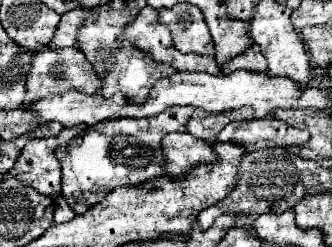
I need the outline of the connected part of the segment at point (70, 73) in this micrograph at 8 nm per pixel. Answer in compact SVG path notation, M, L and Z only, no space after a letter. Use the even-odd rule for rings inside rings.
M76 47L68 49L42 49L32 57L32 69L26 75L28 93L24 97L24 105L28 101L36 101L36 97L46 97L48 93L62 93L68 89L78 89L82 93L96 93L102 87L102 79L94 71L92 63L84 57L84 53Z

